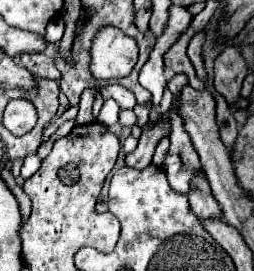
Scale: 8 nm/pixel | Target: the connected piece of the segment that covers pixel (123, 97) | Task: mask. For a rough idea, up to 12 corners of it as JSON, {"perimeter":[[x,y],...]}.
{"perimeter":[[123,85],[101,89],[103,99],[115,99],[121,109],[137,105],[135,95]]}

